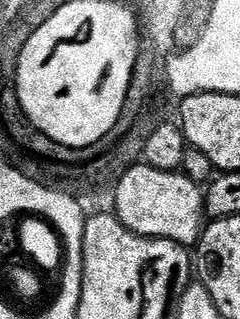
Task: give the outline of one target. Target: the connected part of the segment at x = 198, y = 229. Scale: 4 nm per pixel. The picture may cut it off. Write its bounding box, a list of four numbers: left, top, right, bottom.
[115,162,206,246]

